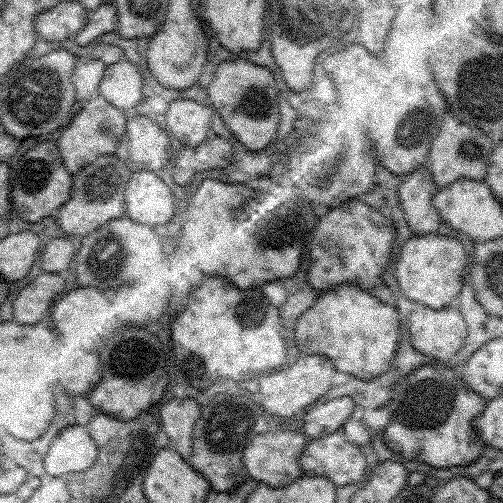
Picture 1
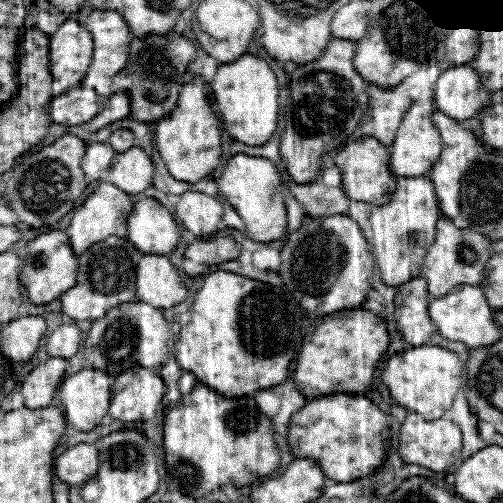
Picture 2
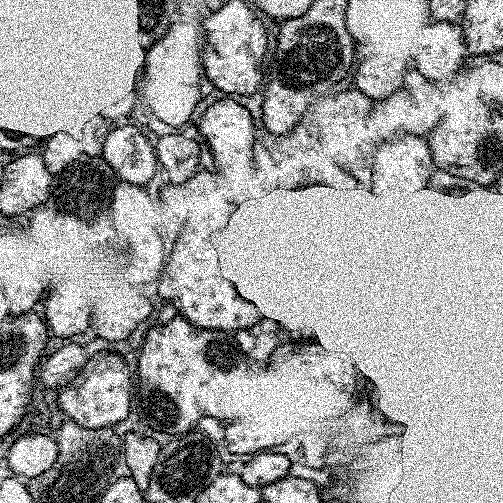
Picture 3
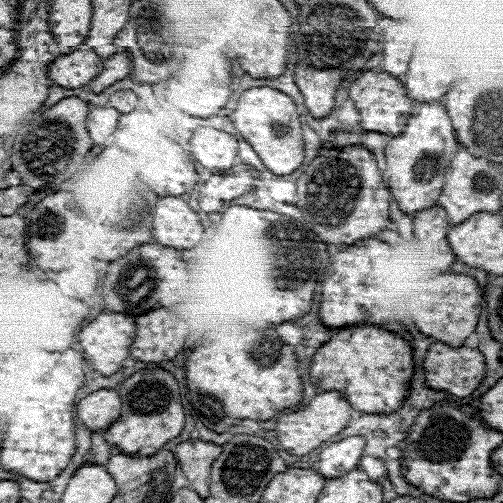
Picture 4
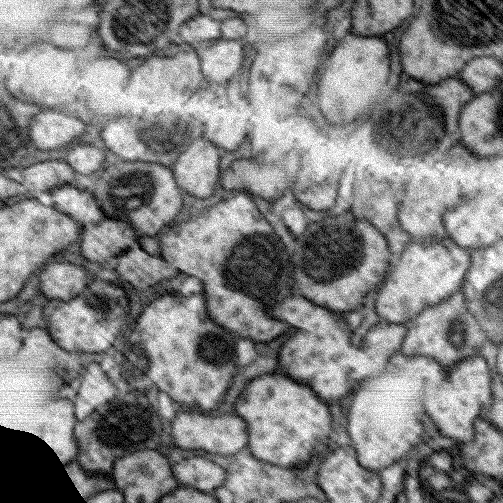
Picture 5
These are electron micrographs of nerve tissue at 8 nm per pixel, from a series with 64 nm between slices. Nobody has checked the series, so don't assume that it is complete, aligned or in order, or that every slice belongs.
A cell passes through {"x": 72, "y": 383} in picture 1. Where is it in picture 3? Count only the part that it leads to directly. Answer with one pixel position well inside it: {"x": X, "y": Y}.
{"x": 61, "y": 369}

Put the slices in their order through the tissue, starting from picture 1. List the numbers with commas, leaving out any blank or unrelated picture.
1, 4, 2, 5, 3

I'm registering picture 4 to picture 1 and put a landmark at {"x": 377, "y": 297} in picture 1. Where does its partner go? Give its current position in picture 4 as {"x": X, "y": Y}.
{"x": 394, "y": 332}

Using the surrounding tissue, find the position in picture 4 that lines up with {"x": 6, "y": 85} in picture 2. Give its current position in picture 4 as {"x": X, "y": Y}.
{"x": 6, "y": 49}

